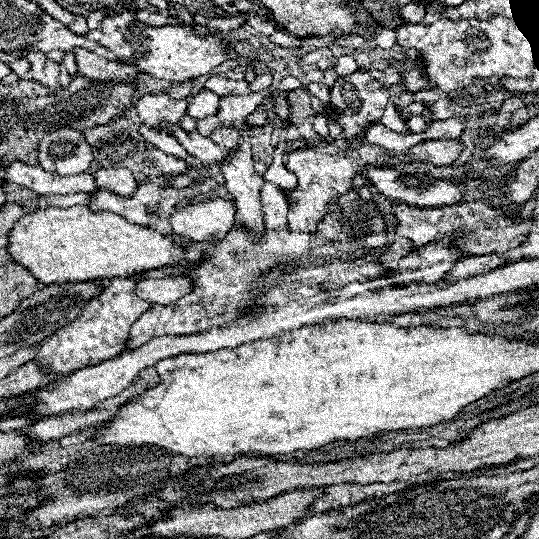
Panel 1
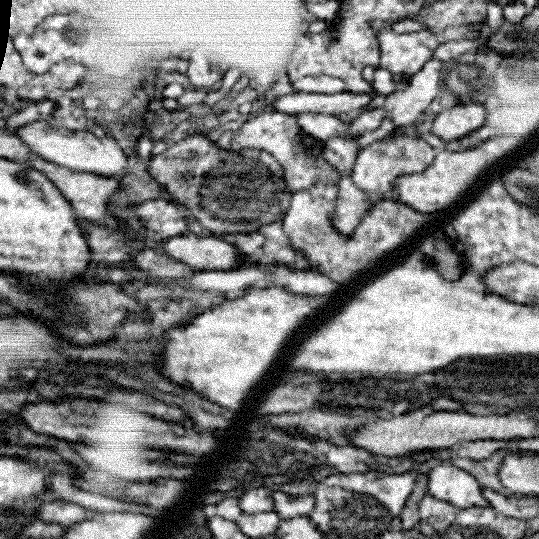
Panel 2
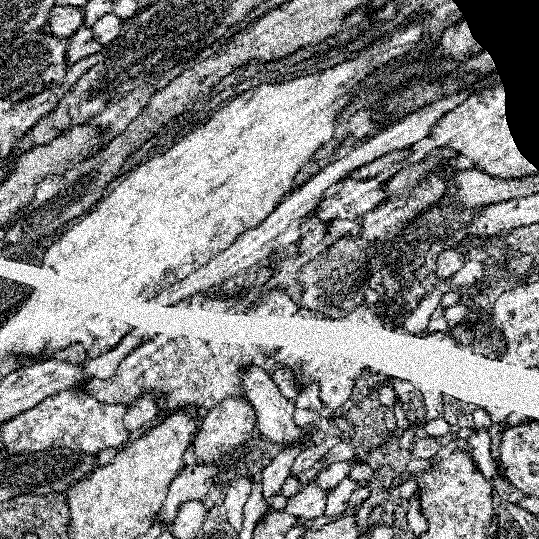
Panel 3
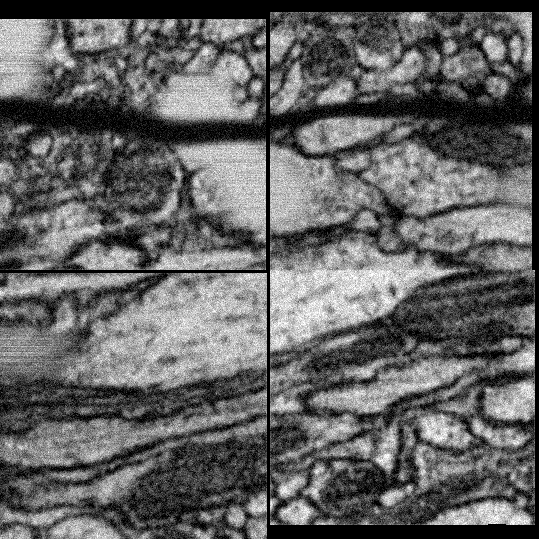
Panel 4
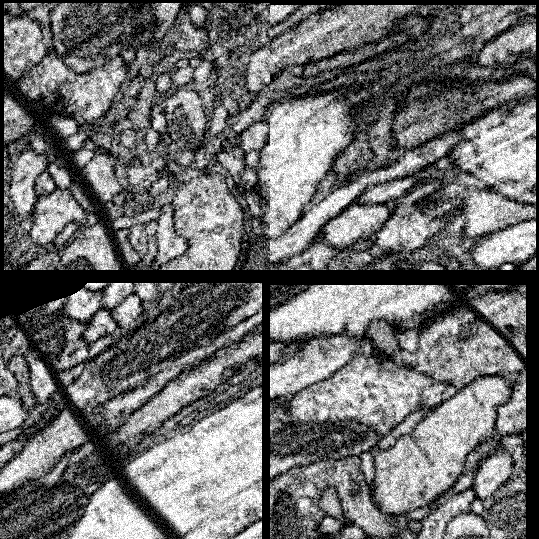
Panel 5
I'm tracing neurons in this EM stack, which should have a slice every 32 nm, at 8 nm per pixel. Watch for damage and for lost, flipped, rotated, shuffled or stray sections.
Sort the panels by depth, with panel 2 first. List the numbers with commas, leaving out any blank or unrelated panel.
2, 5, 4, 3, 1

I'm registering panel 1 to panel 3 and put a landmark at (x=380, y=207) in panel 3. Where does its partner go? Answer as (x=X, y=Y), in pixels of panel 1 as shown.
(x=433, y=241)

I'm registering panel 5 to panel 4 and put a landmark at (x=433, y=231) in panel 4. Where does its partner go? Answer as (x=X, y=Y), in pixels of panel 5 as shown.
(x=339, y=351)

